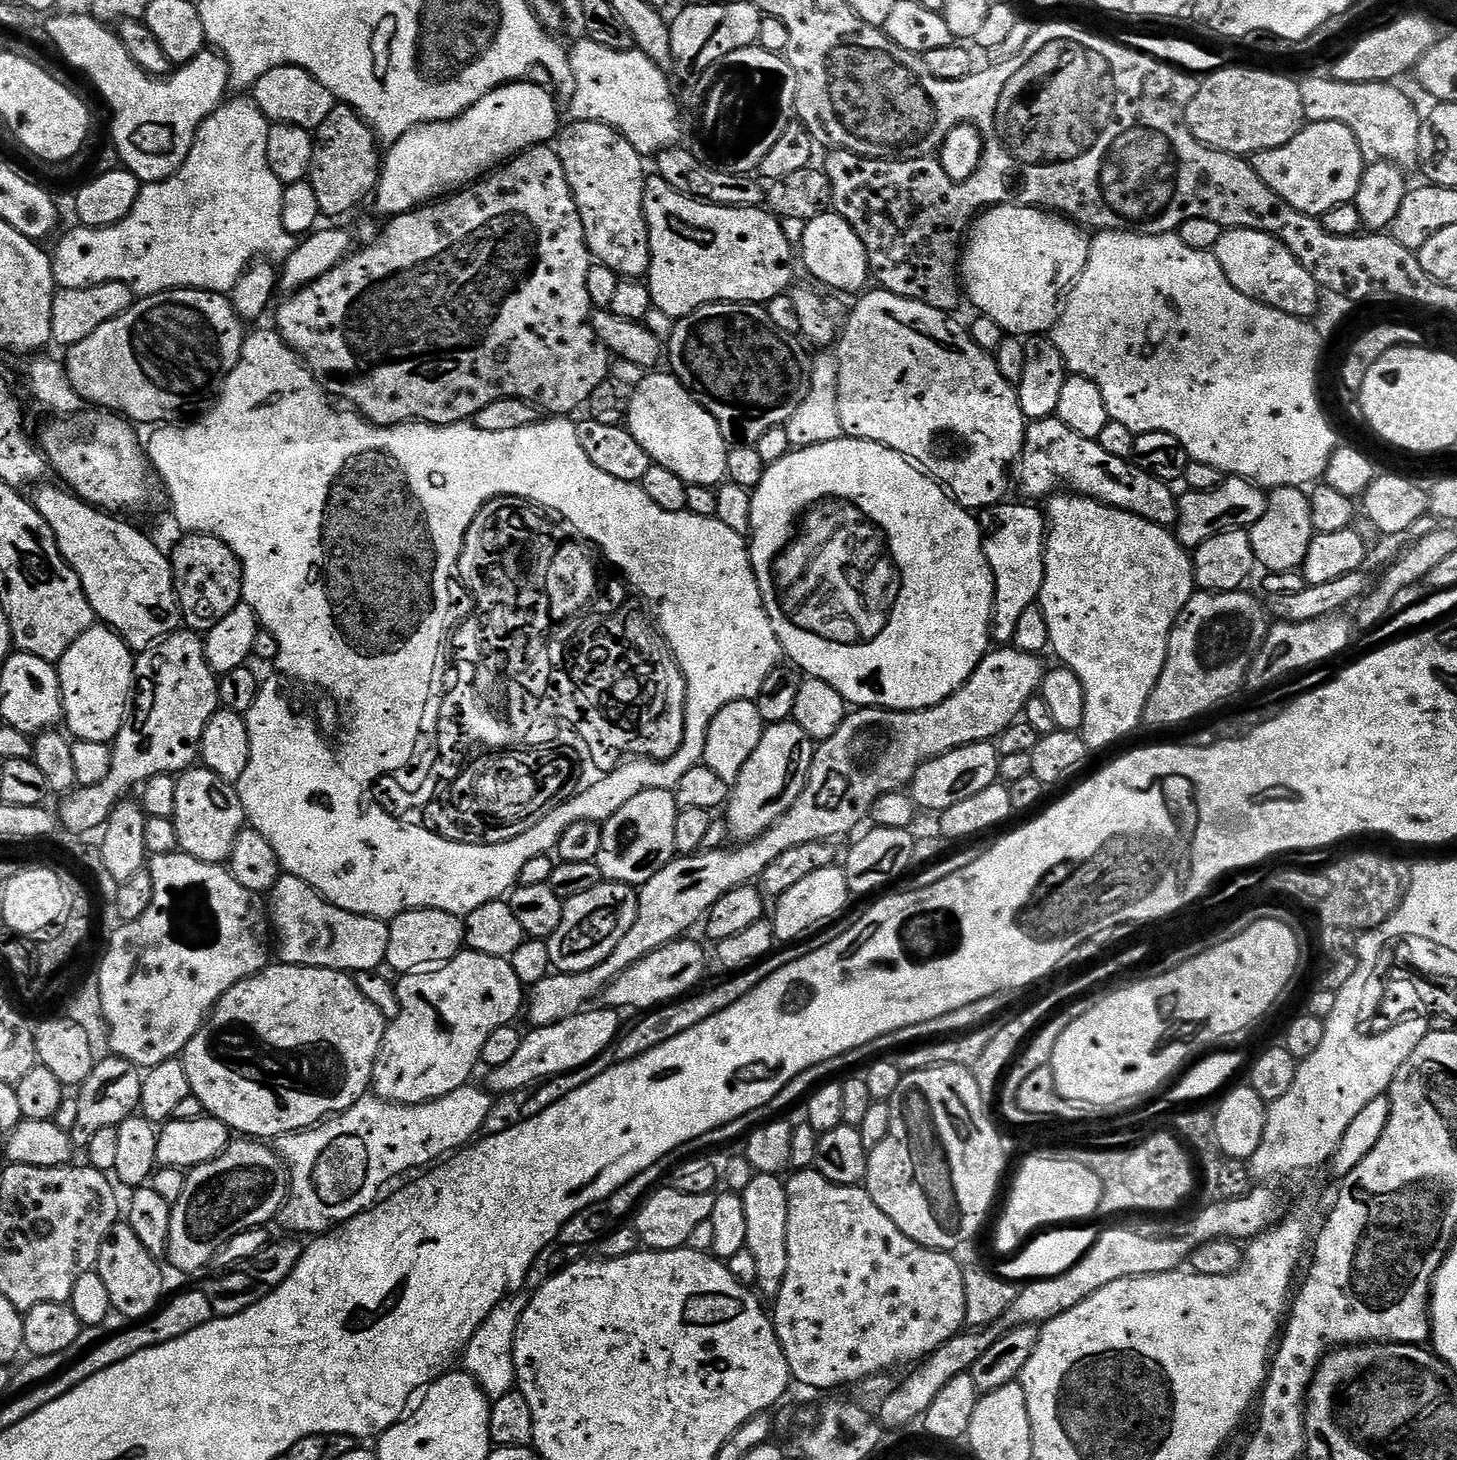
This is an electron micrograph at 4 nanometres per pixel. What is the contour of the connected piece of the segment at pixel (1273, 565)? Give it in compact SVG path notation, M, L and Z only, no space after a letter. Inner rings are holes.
M1303 487L1274 488L1267 493L1268 505L1266 514L1254 522L1249 531L1256 564L1264 567L1265 573L1295 572L1303 569L1306 550L1310 550L1310 542L1314 535L1310 522L1309 493Z

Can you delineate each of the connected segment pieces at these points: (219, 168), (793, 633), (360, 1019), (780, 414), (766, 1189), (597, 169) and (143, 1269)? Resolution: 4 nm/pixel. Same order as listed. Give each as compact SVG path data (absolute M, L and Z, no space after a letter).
M255 99L231 100L202 121L186 162L170 179L141 187L130 214L122 222L105 228L75 226L57 242L56 252L51 253L52 273L60 288L122 282L136 298L171 288L201 288L204 292L228 294L253 260L267 257L275 248L289 247L290 237L286 226L282 226L284 185L270 170L266 158L270 121Z
M851 438L789 450L778 462L765 467L762 482L752 492L750 522L752 569L783 655L787 659L789 656L793 660L789 661L805 677L834 686L834 690L838 690L849 705L857 709L889 708L892 712L933 708L938 706L938 702L953 696L988 655L992 635L994 574L990 570L990 562L986 562L984 534L980 531L979 519L953 500L943 484L933 480L902 453L878 442Z
M272 962L258 974L226 990L226 994L216 1003L216 1007L212 1009L208 1019L198 1030L198 1034L190 1038L190 1042L182 1053L182 1059L186 1078L190 1078L192 1095L198 1098L198 1102L202 1102L207 1115L220 1120L233 1133L240 1132L236 1134L241 1137L275 1138L286 1136L290 1132L303 1132L306 1128L314 1128L317 1124L346 1111L350 1106L354 1106L354 1102L369 1095L374 1062L382 1046L385 1027L386 1021L378 1010L378 1006L374 1006L374 1002L370 1002L370 998L366 998L366 994L358 990L355 979L349 973L329 968L303 968L297 964Z
M707 304L701 308L695 308L689 316L683 316L682 319L675 321L671 327L672 337L666 340L666 360L672 363L672 368L670 368L671 375L680 381L680 385L683 388L687 388L691 392L692 397L714 418L714 422L718 422L718 430L722 430L722 434L729 445L756 445L758 438L762 438L762 434L766 434L766 430L779 428L787 424L790 414L794 414L794 410L808 392L808 379L812 373L809 349L802 343L799 335L774 326L774 322L770 322L770 314L767 307L758 304Z
M765 1172L756 1175L743 1192L746 1206L747 1249L754 1256L757 1280L755 1287L764 1298L775 1298L786 1278L788 1257L788 1185L780 1176Z
M572 120L563 125L554 147L582 218L589 253L621 277L647 277L650 238L644 217L645 161L640 152L615 128L597 120Z
M118 1222L106 1234L106 1238L102 1238L102 1250L98 1250L98 1258L96 1259L95 1271L102 1278L106 1291L110 1294L110 1302L112 1310L118 1311L128 1322L139 1322L152 1315L161 1307L162 1299L160 1295L164 1292L164 1272L160 1269L161 1261L150 1254L142 1242L138 1242L138 1234L134 1234L134 1230L127 1222Z

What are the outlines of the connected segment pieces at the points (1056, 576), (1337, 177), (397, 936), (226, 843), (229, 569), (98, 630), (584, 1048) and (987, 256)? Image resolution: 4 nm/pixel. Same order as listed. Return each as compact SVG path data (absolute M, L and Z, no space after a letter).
M1067 490L1059 494L1047 497L1046 524L1047 532L1044 542L1044 581L1040 591L1038 607L1044 612L1046 626L1050 626L1050 648L1061 665L1069 668L1082 682L1082 690L1086 690L1086 718L1082 735L1089 750L1096 748L1108 748L1111 744L1119 742L1123 736L1128 736L1136 727L1141 727L1146 702L1158 682L1158 678L1164 669L1166 654L1168 653L1168 639L1180 612L1186 606L1186 602L1197 591L1196 578L1193 572L1193 557L1189 549L1183 548L1179 540L1165 525L1155 524L1138 514L1130 514L1126 510L1118 510L1109 504L1098 502L1089 496L1077 496L1075 492Z
M1340 121L1305 123L1290 142L1252 153L1250 163L1258 178L1262 178L1280 200L1302 214L1317 218L1324 217L1333 206L1355 201L1366 167L1358 139Z
M410 908L401 916L395 916L388 924L390 946L388 947L387 967L392 967L396 974L407 974L429 966L439 966L453 960L464 943L464 920L461 917L429 908Z
M193 766L187 772L179 773L175 777L176 793L174 794L174 814L176 822L179 851L188 856L198 858L207 864L223 865L231 857L232 847L238 834L245 827L244 807L235 787L227 780L220 780L216 774L203 766Z
M184 534L181 537L176 549L170 552L176 603L183 623L197 634L206 634L242 603L244 569L234 550L217 536Z
M97 622L81 634L74 646L58 662L63 723L76 740L111 745L120 732L132 695L132 675L136 673L134 653L111 628Z
M596 1007L591 1010L581 1010L575 1016L545 1028L532 1028L529 1036L527 1033L521 1039L514 1058L510 1058L510 1062L491 1069L487 1073L487 1091L493 1094L516 1091L551 1077L561 1076L563 1072L572 1072L576 1068L584 1068L588 1064L599 1061L600 1055L607 1048L609 1051L615 1045L621 1035L622 1027L620 1028L621 1013L617 1009Z
M998 204L984 211L988 212L981 216L979 213L967 233L958 265L967 299L968 296L972 299L979 315L994 318L1009 336L1027 338L1051 333L1060 316L1062 297L1075 284L1088 261L1089 233L1079 223L1035 206Z

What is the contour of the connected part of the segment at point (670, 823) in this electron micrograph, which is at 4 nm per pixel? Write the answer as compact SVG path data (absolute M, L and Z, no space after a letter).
M644 788L634 794L625 804L620 805L610 819L602 824L602 850L598 850L595 863L600 867L600 875L614 884L642 886L658 874L676 856L674 846L674 822L678 822L680 807L676 805L675 791L667 788Z

